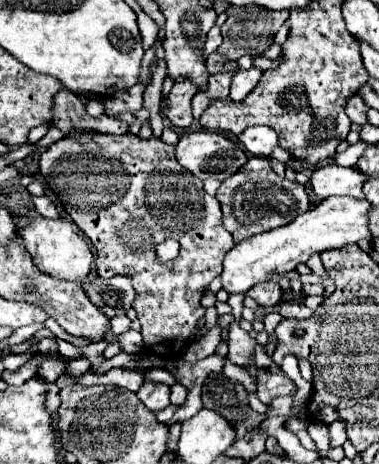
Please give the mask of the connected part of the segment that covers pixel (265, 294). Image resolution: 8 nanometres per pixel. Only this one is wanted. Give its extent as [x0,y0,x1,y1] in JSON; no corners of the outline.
[247,281,281,307]

